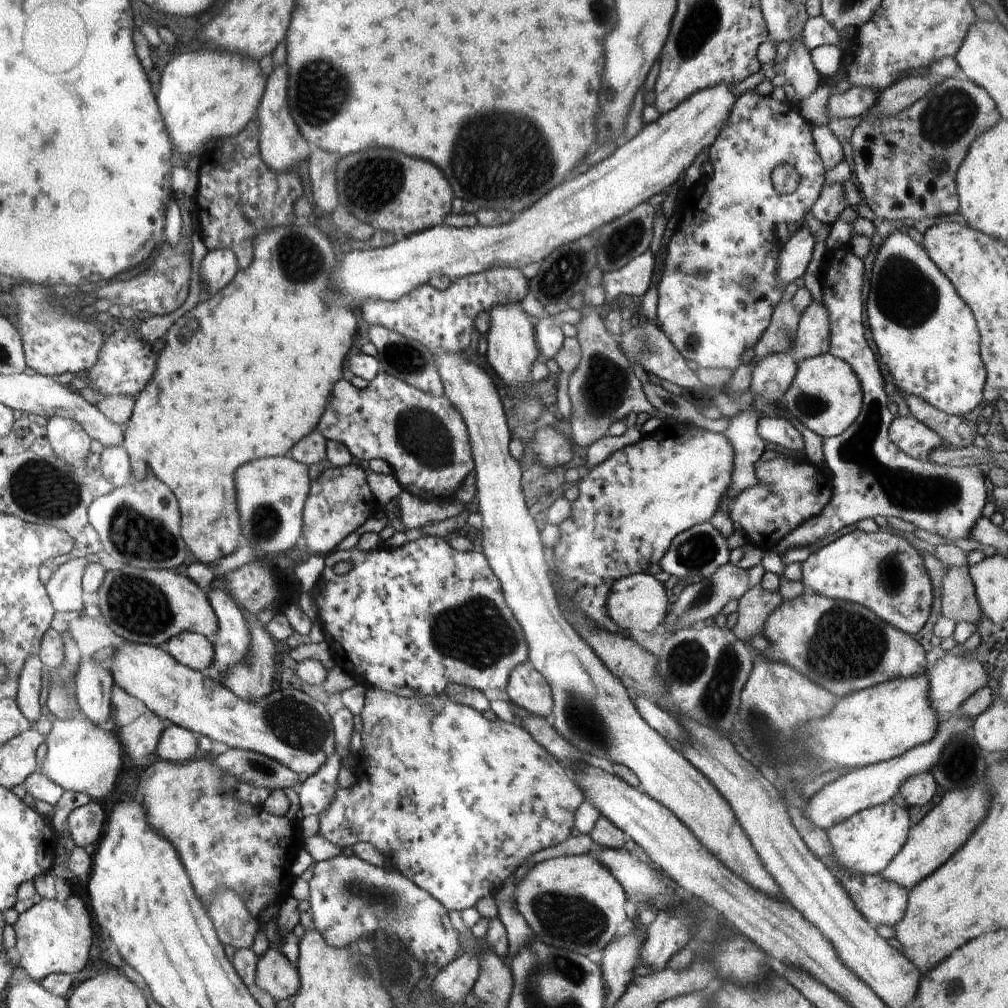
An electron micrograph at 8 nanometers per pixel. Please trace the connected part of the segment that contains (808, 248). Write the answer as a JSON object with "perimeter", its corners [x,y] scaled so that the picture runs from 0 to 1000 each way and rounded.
{"perimeter":[[[797,220],[789,232],[781,238],[773,252],[771,277],[780,284],[790,276],[796,275],[806,256],[807,248],[808,233]]]}

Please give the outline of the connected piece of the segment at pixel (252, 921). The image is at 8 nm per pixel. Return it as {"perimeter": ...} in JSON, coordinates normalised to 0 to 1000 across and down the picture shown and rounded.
{"perimeter":[[[217,880],[206,897],[205,908],[212,918],[217,934],[234,941],[249,941],[258,915],[244,901],[237,887]]]}

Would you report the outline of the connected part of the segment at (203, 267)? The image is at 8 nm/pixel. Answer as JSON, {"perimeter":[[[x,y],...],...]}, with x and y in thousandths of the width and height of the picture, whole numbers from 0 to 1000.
{"perimeter":[[[206,249],[198,260],[197,277],[203,288],[212,292],[226,284],[236,269],[235,258],[230,249]]]}

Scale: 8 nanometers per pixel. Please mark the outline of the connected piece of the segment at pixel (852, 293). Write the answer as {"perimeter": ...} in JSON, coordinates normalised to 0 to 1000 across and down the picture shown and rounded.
{"perimeter":[[[834,244],[821,251],[821,258],[815,272],[811,276],[815,287],[814,298],[822,310],[824,342],[822,349],[829,355],[841,360],[853,378],[856,389],[855,407],[851,415],[835,430],[828,434],[815,434],[816,460],[826,469],[826,491],[813,510],[797,518],[782,532],[779,532],[768,546],[776,552],[784,544],[810,542],[812,536],[829,530],[831,526],[850,520],[855,515],[867,515],[868,512],[889,512],[899,518],[905,518],[910,524],[921,526],[942,536],[963,534],[964,523],[971,517],[974,504],[979,499],[980,490],[976,483],[977,470],[968,462],[947,463],[932,461],[923,457],[914,457],[897,450],[882,434],[882,423],[888,414],[881,406],[881,396],[877,388],[878,378],[871,357],[857,334],[855,324],[855,294],[853,288],[859,270],[854,256],[851,256],[841,244]]]}

